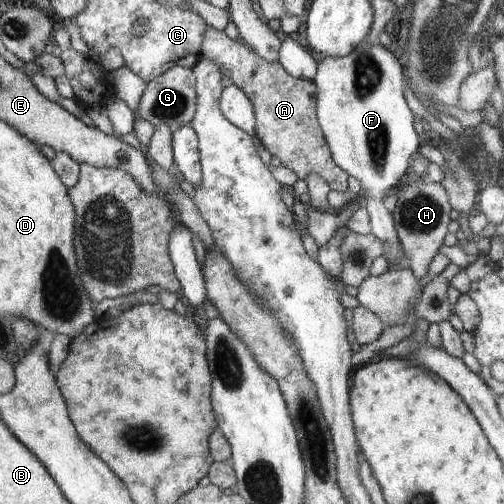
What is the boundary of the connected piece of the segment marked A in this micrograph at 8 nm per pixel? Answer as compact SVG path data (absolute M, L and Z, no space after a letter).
M208 24L202 36L204 38L200 46L201 59L212 60L223 71L230 70L230 80L248 96L254 106L255 135L264 148L269 150L272 156L279 158L281 166L290 168L300 180L305 180L312 172L324 178L330 190L347 190L350 176L334 162L317 119L316 84L313 81L294 78L287 71L283 61L268 62L240 38L231 39L224 31L216 30Z

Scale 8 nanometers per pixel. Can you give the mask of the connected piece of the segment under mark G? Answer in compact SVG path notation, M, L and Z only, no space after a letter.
M173 66L164 74L154 77L154 80L149 80L146 90L141 96L140 104L138 104L136 112L133 112L134 123L136 118L140 118L154 126L166 124L172 133L189 125L197 108L198 96L196 96L195 84L194 70L182 66Z

